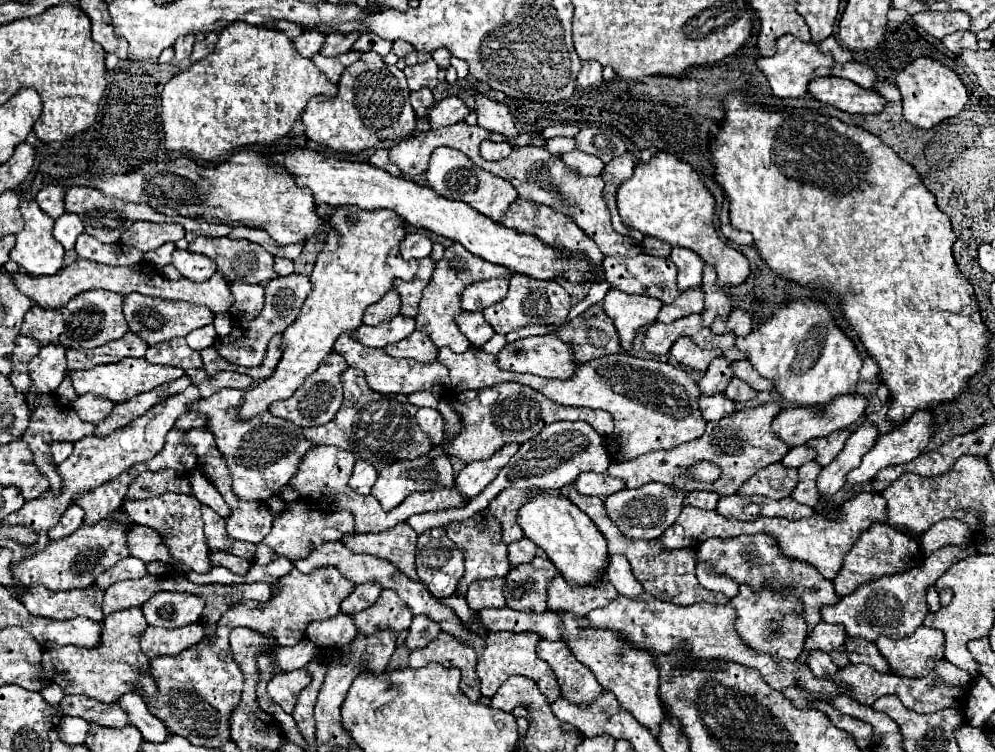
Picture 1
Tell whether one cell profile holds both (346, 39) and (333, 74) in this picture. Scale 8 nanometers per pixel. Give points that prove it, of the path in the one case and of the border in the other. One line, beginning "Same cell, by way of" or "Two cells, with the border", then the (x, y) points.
Two cells, with the border (320, 52), (322, 55), (324, 55), (324, 57), (337, 57), (338, 55), (349, 53), (352, 50)

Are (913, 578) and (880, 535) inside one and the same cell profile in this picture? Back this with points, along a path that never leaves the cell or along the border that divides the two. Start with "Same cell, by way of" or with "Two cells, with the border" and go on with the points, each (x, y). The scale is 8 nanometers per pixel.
Two cells, with the border (839, 598), (855, 592), (857, 586), (872, 581), (873, 578), (903, 573), (908, 571), (908, 569), (922, 566), (925, 558)

